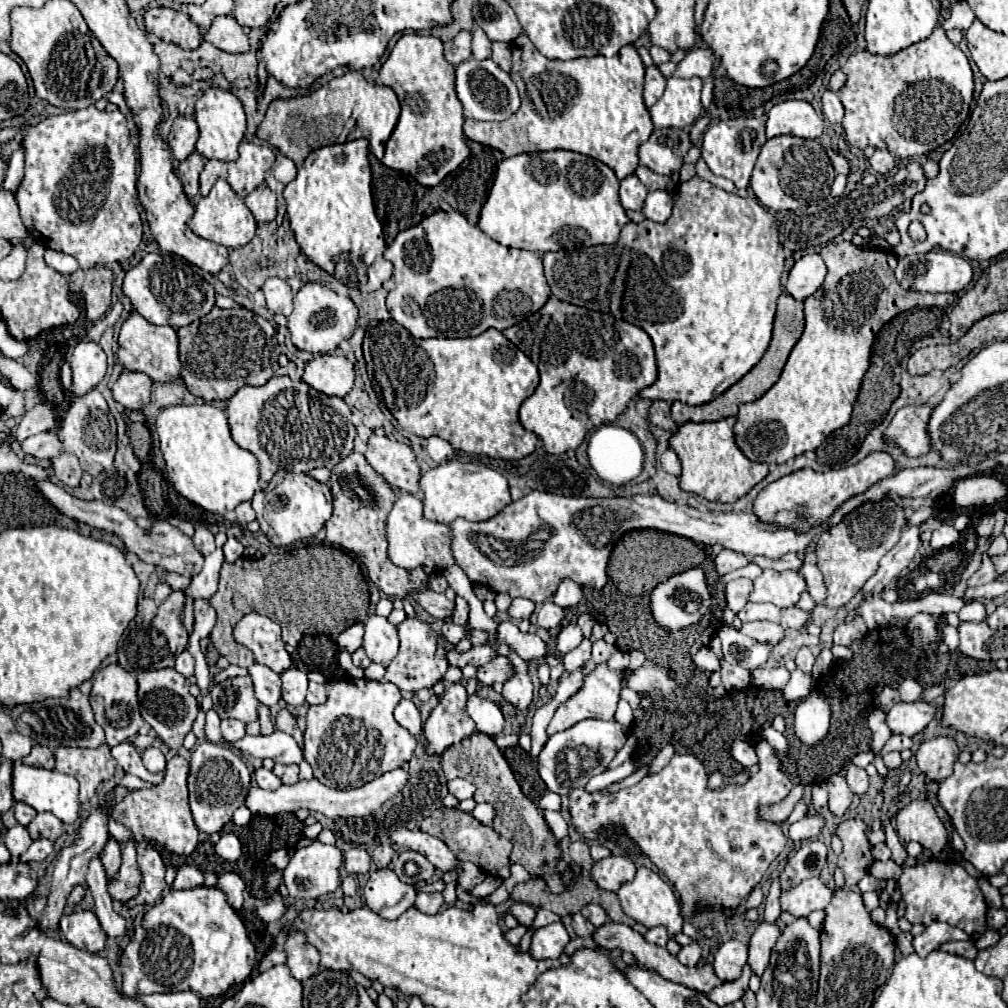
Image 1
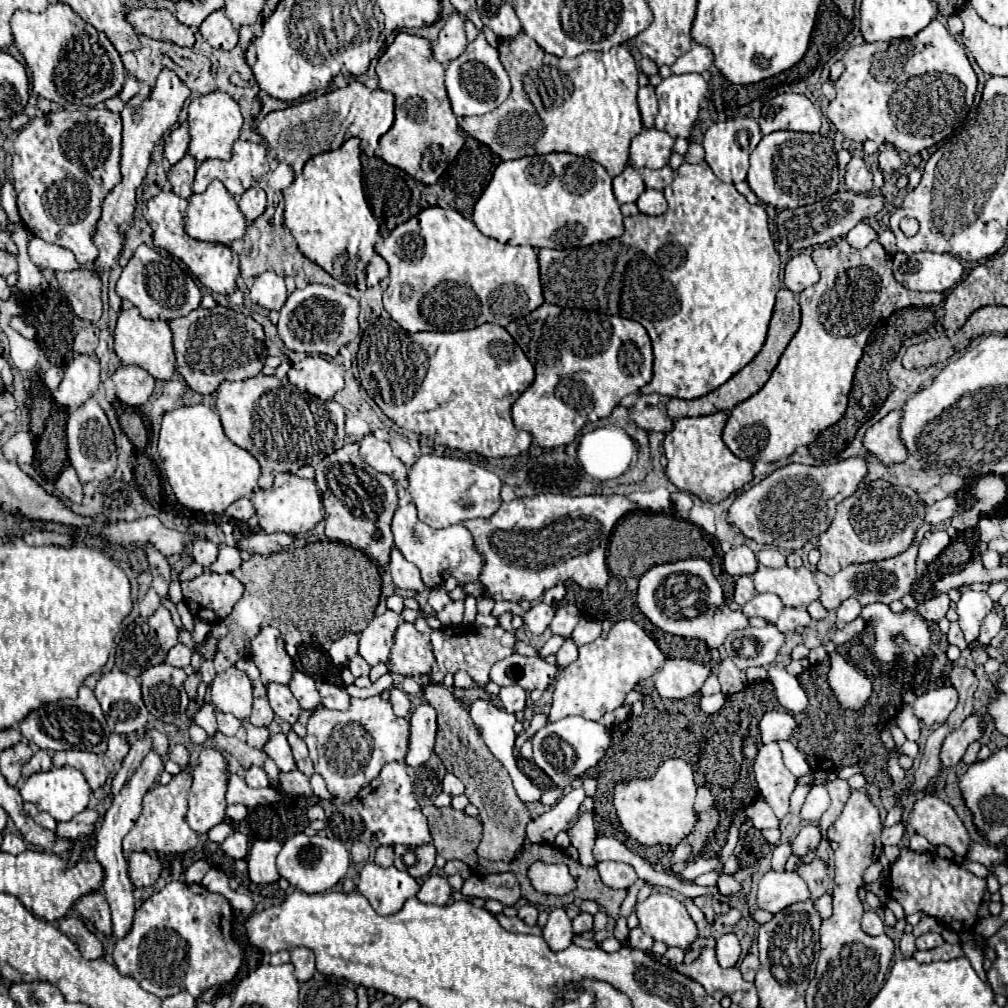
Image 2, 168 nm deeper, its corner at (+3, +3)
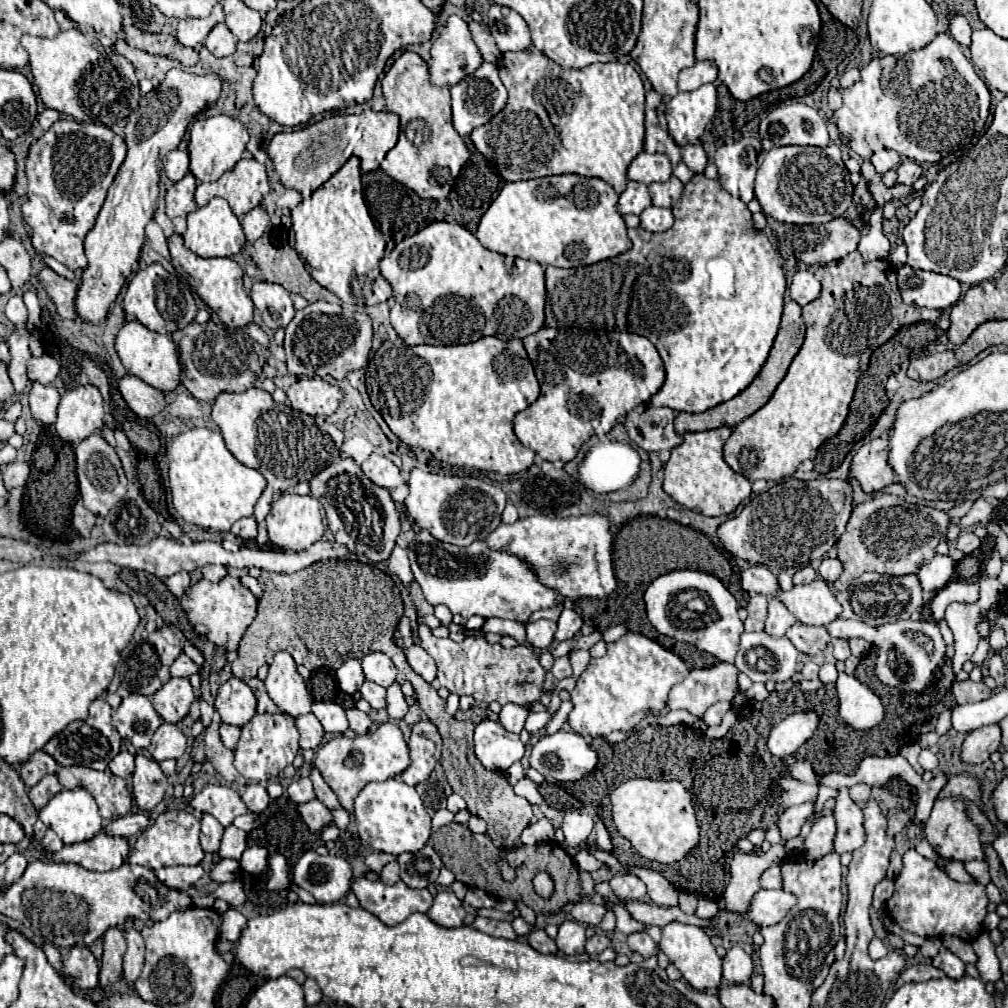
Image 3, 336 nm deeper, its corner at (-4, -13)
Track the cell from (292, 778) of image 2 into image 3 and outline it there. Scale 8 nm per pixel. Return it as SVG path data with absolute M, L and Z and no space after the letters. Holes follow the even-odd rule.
M316 798L306 802L306 804L298 804L298 812L304 818L304 822L308 824L308 828L314 830L314 832L322 830L326 824L332 822L330 810L322 802L318 802Z

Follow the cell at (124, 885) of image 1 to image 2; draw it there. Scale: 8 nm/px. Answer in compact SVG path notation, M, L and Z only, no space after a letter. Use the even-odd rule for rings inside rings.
M147 852L129 854L129 876L135 888L155 884L165 866L165 860L159 856L151 856Z

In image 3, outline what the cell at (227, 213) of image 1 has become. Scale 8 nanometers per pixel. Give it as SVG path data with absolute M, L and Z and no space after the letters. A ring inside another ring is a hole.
M212 198L206 206L188 214L188 228L184 232L184 244L202 258L220 258L220 256L238 254L244 248L246 238L244 238L240 220L236 218L228 202L224 198Z

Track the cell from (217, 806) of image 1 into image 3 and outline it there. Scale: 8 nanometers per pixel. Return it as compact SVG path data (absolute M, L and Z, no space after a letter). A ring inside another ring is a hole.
M210 814L202 816L202 830L200 830L200 844L204 852L218 852L220 840L224 834L224 826Z

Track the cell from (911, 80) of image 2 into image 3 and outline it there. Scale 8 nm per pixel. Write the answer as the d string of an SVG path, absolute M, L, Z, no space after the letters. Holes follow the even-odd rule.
M948 32L938 34L922 50L902 56L872 58L860 68L860 72L862 78L854 86L842 90L844 104L832 118L838 126L840 140L864 160L870 160L876 150L888 148L916 164L936 164L956 152L966 140L970 142L986 124L990 112L990 92L978 78L972 62L962 54L960 44Z

